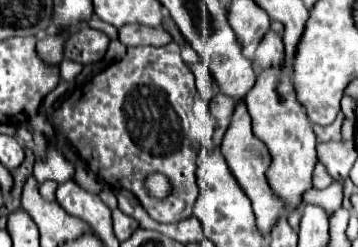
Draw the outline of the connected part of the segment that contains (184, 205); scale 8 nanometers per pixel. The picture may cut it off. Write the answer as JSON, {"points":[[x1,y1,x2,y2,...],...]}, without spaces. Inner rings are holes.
{"points":[[169,43,163,47,129,47,121,61,109,65,91,81,77,85,63,101,63,105,55,111,53,123,59,133,69,137,75,151,87,161,91,171,99,173,109,185,131,191,151,219,161,223,175,223,189,219,193,215,193,203,197,201,195,169,201,143,197,139,199,125,193,113,195,99,195,77,183,63,177,43],[151,171,165,173,173,183,173,193,163,201,149,197,145,189,145,179]]}

